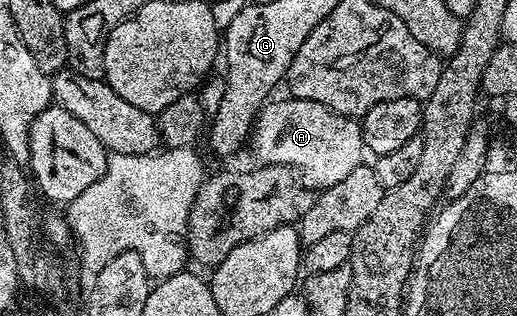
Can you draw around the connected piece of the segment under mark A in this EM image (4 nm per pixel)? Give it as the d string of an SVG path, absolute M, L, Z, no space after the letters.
M300 97L275 101L271 99L259 110L249 138L249 149L255 152L256 162L264 165L287 165L294 169L299 180L309 189L322 191L341 183L353 167L364 164L365 146L363 144L363 126L356 118L334 113L321 103L306 101Z

